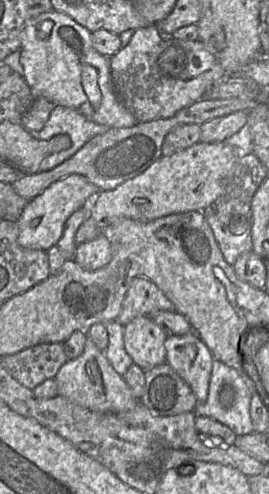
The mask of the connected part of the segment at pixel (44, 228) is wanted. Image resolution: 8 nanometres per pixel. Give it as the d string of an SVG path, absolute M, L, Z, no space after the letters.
M71 174L53 182L40 194L28 200L22 214L16 220L19 245L47 251L57 244L68 218L85 204L92 202L99 192L97 186L80 174Z

